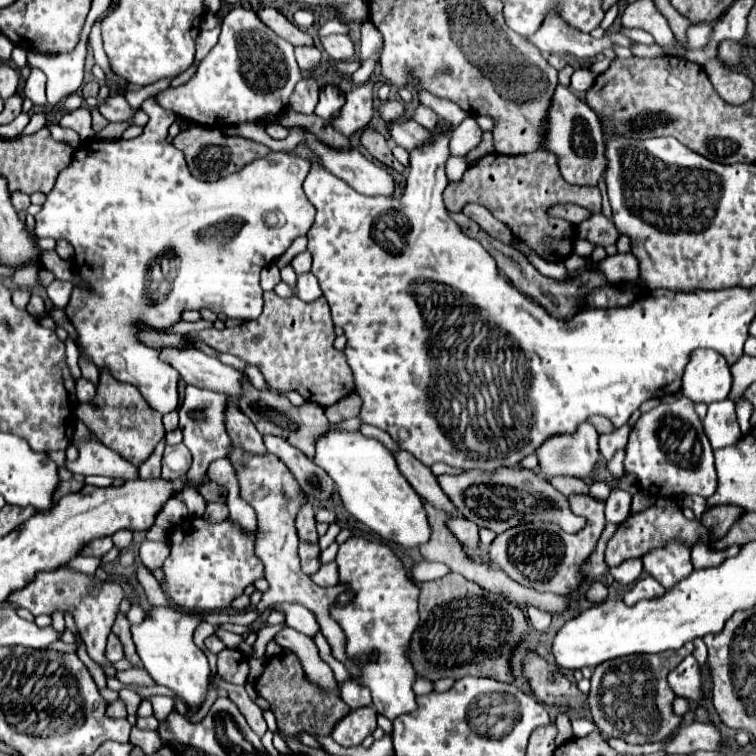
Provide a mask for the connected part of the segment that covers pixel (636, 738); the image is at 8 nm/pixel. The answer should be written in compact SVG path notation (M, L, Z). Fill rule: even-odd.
M688 642L684 644L684 648L674 652L666 652L666 654L632 654L632 656L624 656L622 662L602 662L600 666L594 668L592 674L592 688L588 692L588 706L590 706L590 714L592 714L592 722L598 728L598 732L606 738L622 738L628 744L646 744L646 742L664 742L674 730L680 728L682 724L682 716L676 716L672 712L672 700L676 698L674 692L668 688L668 672L672 672L672 668L676 668L686 656L690 656L694 650L694 644ZM670 654L676 656L676 660L670 660Z

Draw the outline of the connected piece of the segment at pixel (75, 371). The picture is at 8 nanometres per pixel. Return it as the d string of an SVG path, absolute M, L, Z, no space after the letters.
M68 336L66 340L66 362L70 366L72 376L78 380L80 378L80 368L78 368L78 346L72 342L72 338Z

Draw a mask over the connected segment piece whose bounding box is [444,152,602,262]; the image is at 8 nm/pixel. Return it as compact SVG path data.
M532 152L524 156L500 156L486 154L468 170L458 182L450 182L444 190L444 204L450 212L462 212L464 204L476 202L486 206L498 220L502 220L510 230L548 262L562 262L572 254L576 240L576 226L568 220L548 216L548 208L556 204L594 204L594 212L602 210L602 198L598 188L572 186L560 176L556 168L556 156L552 152Z

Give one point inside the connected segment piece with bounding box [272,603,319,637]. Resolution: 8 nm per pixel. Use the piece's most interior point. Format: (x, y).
(296, 616)

